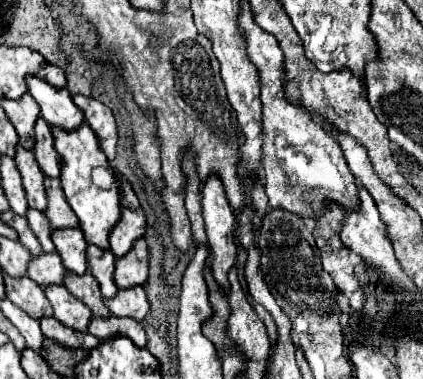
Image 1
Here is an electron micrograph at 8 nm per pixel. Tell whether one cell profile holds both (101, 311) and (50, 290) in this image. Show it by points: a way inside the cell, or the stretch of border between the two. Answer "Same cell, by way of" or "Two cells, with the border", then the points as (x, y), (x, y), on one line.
Two cells, with the border (63, 284), (77, 299), (79, 299), (79, 301), (82, 301), (91, 310), (92, 317)

